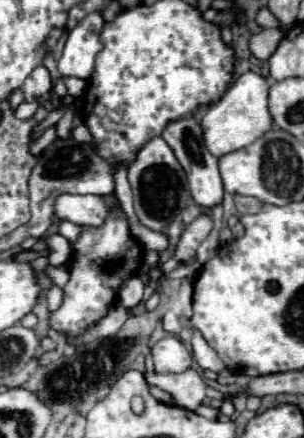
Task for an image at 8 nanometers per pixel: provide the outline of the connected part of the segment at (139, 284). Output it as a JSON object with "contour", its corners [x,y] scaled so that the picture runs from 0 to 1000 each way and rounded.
{"contour":[[[438,628],[424,637],[411,637],[398,646],[398,660],[391,660],[391,692],[411,701],[411,705],[431,705],[444,696],[457,696],[464,678],[470,678],[470,642],[457,628]]]}

